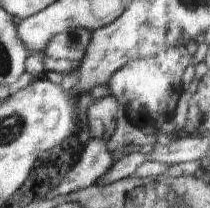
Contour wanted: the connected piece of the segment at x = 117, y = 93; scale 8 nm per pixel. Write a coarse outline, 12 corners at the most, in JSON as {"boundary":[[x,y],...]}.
{"boundary":[[172,46],[130,60],[108,81],[126,119],[173,119],[190,55]]}

